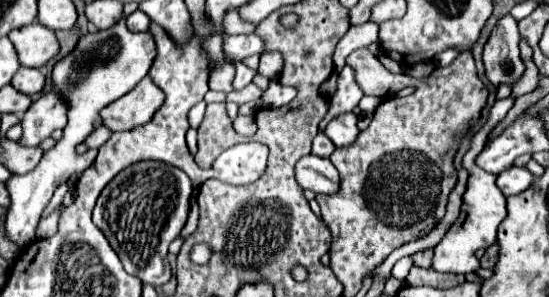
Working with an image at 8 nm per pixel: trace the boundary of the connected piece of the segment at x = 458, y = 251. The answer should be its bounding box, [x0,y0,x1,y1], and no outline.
[432,96,514,273]

